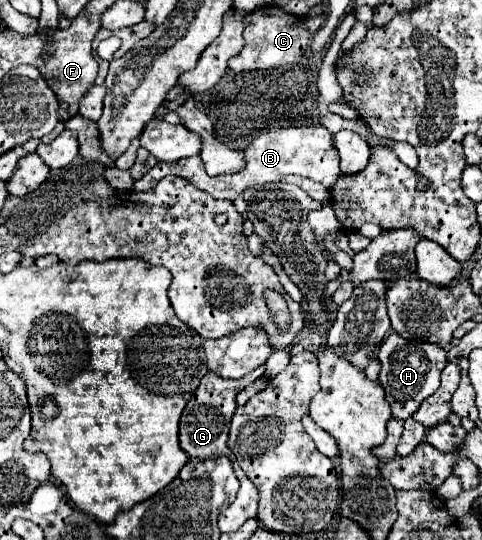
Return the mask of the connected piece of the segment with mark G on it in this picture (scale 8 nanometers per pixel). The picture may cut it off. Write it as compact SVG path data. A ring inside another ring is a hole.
M259 366L257 370L253 370L251 374L239 378L239 380L227 380L227 378L221 378L213 372L207 372L201 378L201 384L199 384L197 392L191 396L191 400L187 402L187 406L183 410L183 416L181 416L181 424L179 424L179 446L189 458L207 460L207 458L227 456L231 452L227 448L227 436L229 436L231 416L237 408L235 398L253 380L263 376L263 372L265 372L265 366Z

